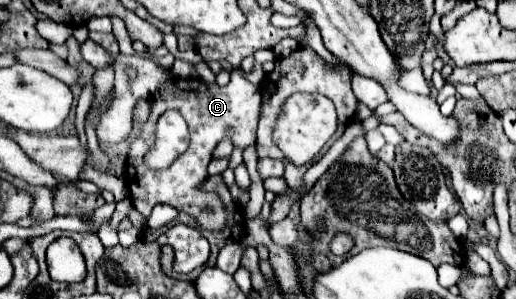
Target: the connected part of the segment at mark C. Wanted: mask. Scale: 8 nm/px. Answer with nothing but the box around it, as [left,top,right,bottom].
[125,67,261,231]

